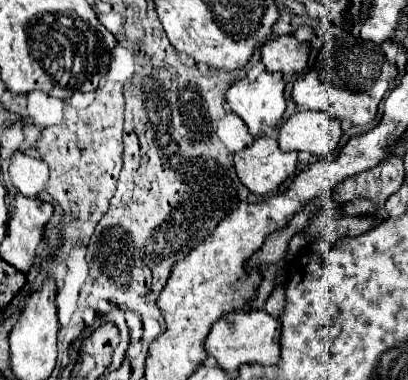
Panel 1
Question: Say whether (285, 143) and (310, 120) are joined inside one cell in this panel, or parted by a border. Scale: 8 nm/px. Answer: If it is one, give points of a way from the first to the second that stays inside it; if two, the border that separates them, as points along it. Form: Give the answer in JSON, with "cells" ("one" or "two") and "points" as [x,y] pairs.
{"cells":"one","points":[[303,137]]}

